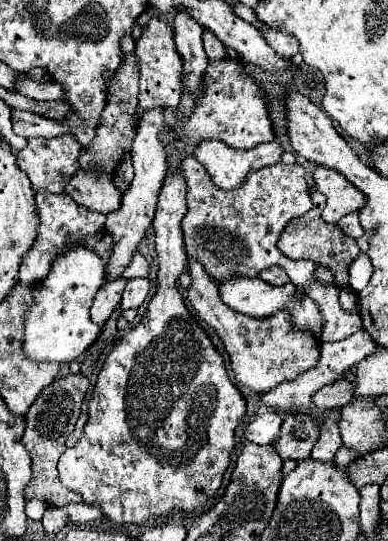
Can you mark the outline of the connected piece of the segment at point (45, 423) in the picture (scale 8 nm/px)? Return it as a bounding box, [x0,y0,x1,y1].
[23,374,89,506]

